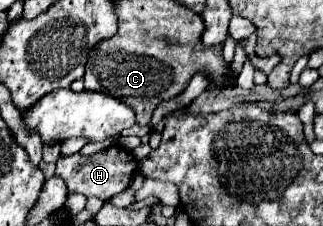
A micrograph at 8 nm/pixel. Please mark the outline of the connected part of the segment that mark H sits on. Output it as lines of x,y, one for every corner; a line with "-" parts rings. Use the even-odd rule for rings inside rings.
121,145
105,147
93,155
73,153
73,155
61,155
57,159
57,173
61,173
61,177
65,179
69,191
83,193
85,197
97,197
101,201
109,201
113,195
127,189
131,185
131,179
133,179
137,167
139,167
139,163
137,163
135,155
129,153
127,149
123,149

